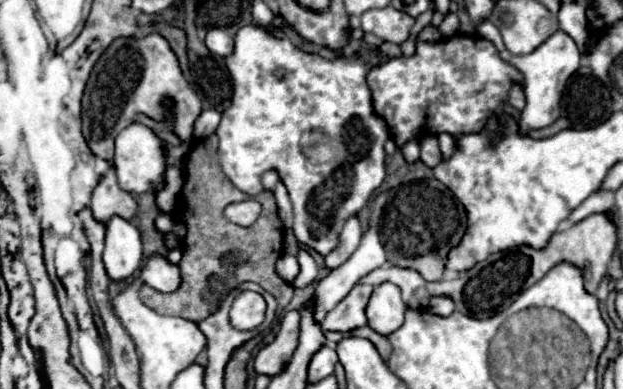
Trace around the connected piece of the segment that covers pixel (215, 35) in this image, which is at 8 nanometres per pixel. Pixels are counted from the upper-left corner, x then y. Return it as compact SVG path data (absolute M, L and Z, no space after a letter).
M213 27L205 35L205 45L207 45L207 49L211 49L211 53L215 53L219 57L227 57L229 53L233 53L233 37L227 35L221 27Z

